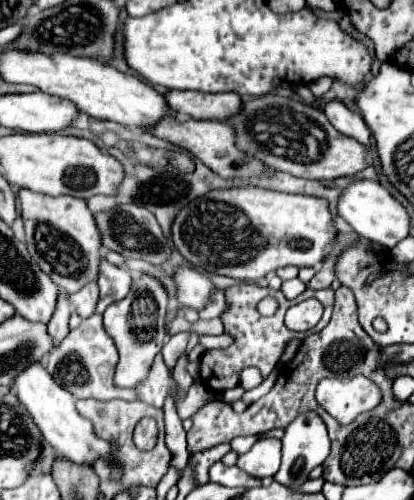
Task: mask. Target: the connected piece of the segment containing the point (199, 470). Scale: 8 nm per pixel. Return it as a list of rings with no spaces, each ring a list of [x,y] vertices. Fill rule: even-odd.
[[[218,444],[214,448],[208,448],[208,450],[202,450],[202,452],[196,452],[194,458],[192,458],[192,468],[194,468],[194,478],[198,484],[206,484],[208,482],[208,468],[222,460],[222,456],[230,452],[230,444]]]

